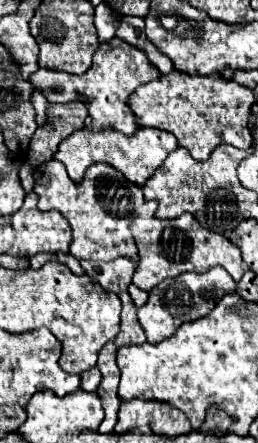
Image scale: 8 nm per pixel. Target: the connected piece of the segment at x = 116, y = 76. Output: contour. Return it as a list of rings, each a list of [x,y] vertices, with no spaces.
[[[114,37],[112,41],[100,43],[98,51],[94,53],[94,63],[86,73],[72,75],[50,69],[38,69],[36,73],[32,73],[30,83],[38,87],[50,103],[72,103],[80,99],[90,111],[92,129],[114,129],[124,135],[134,135],[140,127],[136,125],[134,115],[128,107],[128,97],[136,87],[154,81],[156,77],[160,77],[160,71],[152,67],[152,63],[146,59],[144,53],[140,53],[140,49],[134,49],[132,45]]]

